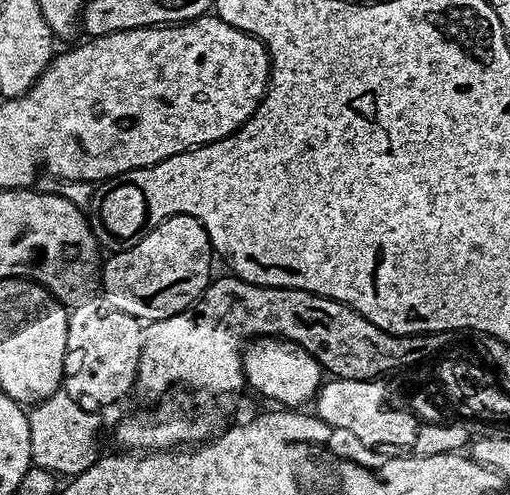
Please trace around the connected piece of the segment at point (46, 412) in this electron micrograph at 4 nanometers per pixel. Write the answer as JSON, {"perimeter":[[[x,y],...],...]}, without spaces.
{"perimeter":[[[63,389],[55,392],[50,399],[33,406],[28,413],[32,465],[37,469],[50,470],[62,477],[76,476],[92,466],[100,455],[100,416],[101,414],[95,410],[79,407]]]}

